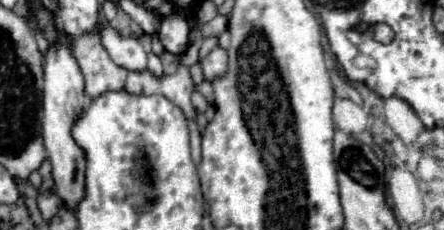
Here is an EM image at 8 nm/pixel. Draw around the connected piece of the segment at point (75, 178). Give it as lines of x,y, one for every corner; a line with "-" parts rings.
55,44
49,48
45,56
45,90
43,90
43,142
47,150
47,158
51,162
51,174
55,180
55,190
59,192
59,198
63,204
71,204
71,208
77,210
79,200
85,196
85,154
77,146
77,142
71,136
71,128
75,120
83,114
83,108
87,108
89,98
83,90
83,74
73,58
71,50
65,44

